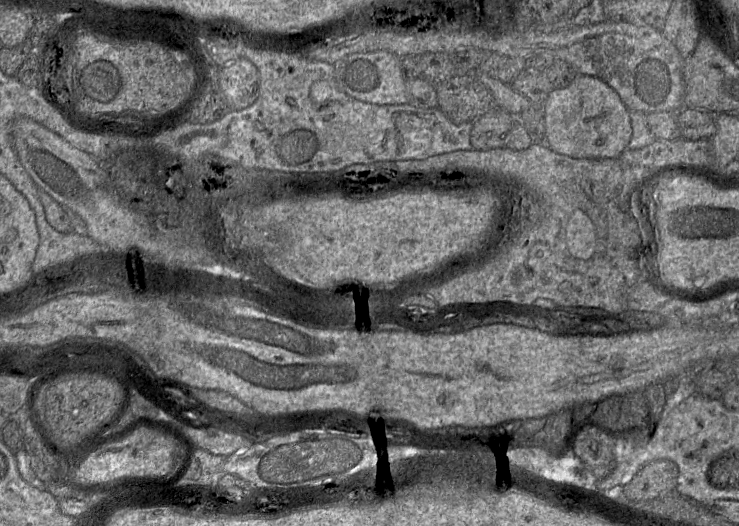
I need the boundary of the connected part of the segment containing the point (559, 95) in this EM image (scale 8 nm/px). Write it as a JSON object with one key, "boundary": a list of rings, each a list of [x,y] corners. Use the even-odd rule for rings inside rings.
{"boundary":[[[578,75],[567,87],[553,89],[544,106],[544,143],[554,152],[571,158],[618,158],[632,137],[629,109],[604,81]]]}

